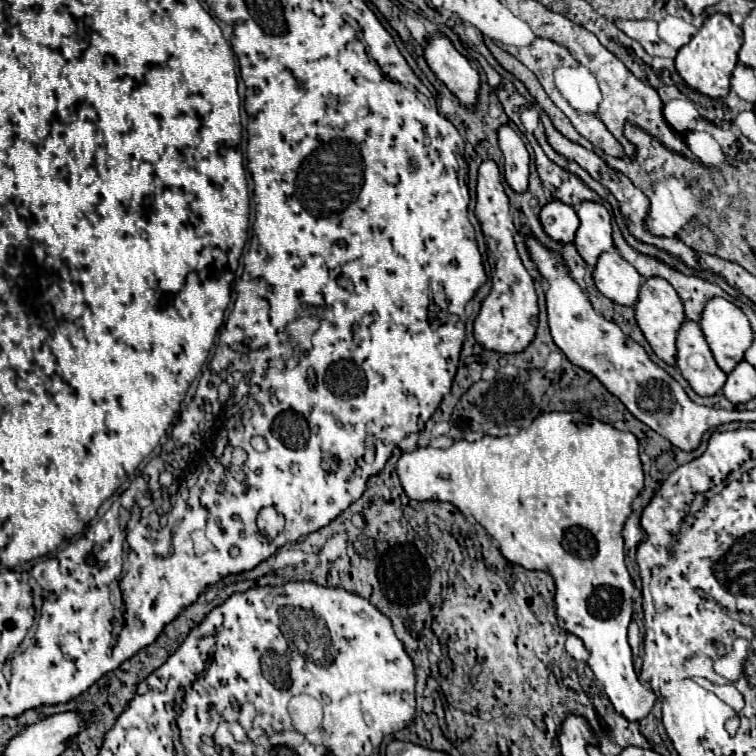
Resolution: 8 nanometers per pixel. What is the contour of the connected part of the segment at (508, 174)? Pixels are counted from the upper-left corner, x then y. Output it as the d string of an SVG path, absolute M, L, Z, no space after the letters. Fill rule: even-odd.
M509 126L499 128L499 146L505 156L505 180L515 192L525 192L529 182L529 152Z

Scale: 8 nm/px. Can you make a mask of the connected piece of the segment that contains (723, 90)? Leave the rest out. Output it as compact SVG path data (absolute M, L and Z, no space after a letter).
M713 14L703 22L703 26L691 38L691 42L679 50L675 58L675 68L693 90L699 90L709 98L727 96L731 72L737 66L737 52L741 48L741 42L743 30L735 26L727 14Z

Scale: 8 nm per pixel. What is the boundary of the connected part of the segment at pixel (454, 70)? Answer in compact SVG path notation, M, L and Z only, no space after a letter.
M435 34L429 38L425 48L429 68L441 82L457 96L461 106L473 108L479 98L479 72L469 60L455 50L447 36Z

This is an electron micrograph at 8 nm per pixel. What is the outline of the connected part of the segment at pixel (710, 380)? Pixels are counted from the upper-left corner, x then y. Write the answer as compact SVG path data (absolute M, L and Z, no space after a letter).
M691 320L679 330L677 368L699 396L715 396L727 382L727 374L715 364L699 324Z

